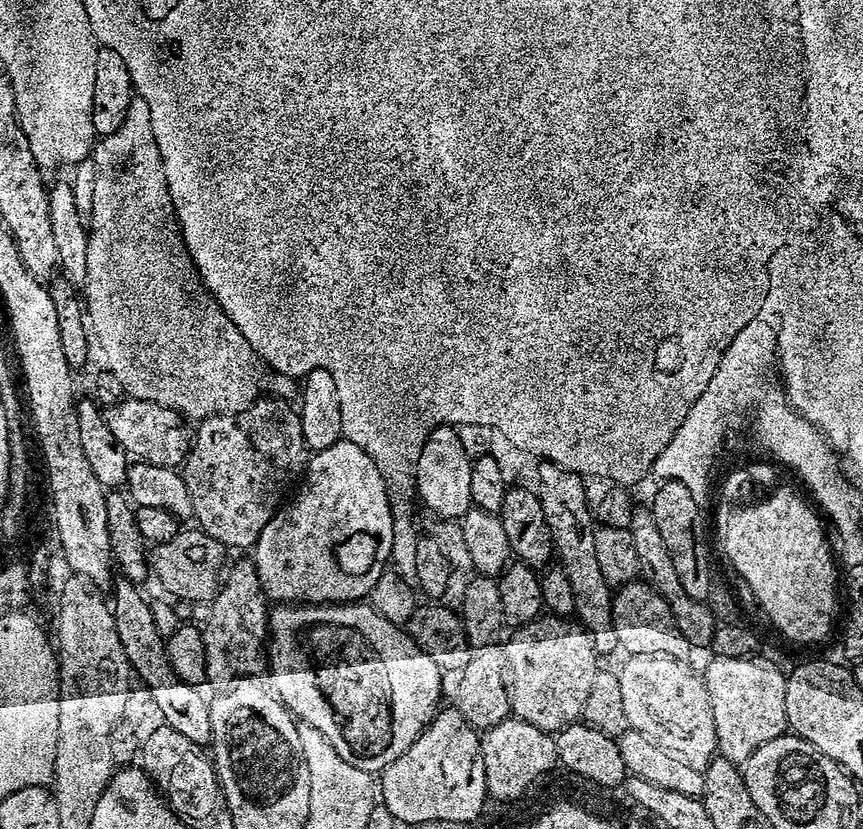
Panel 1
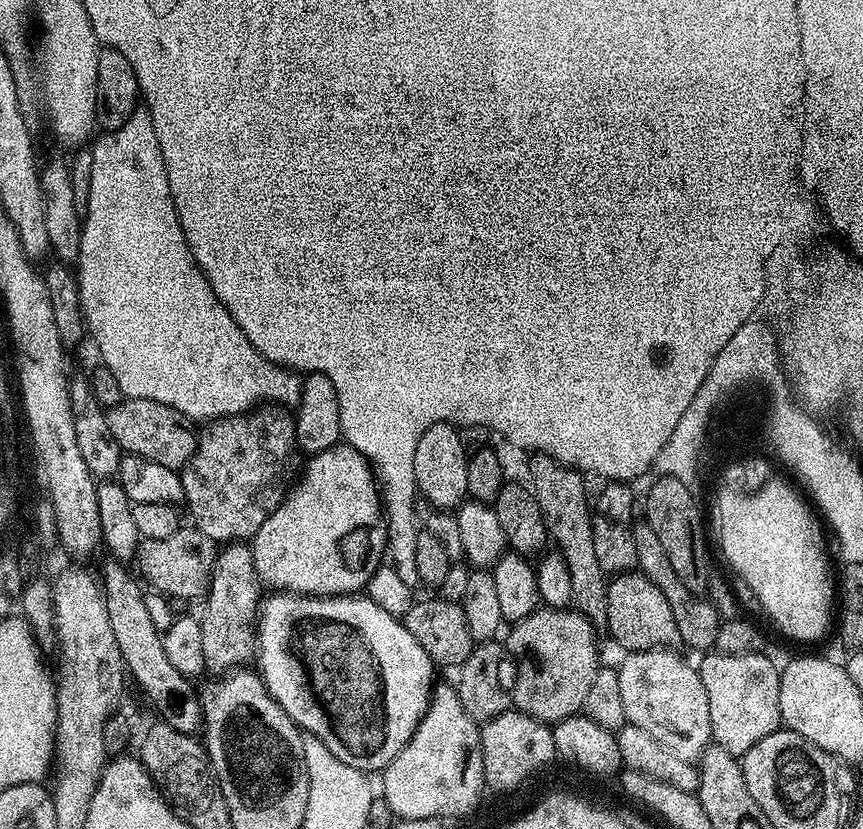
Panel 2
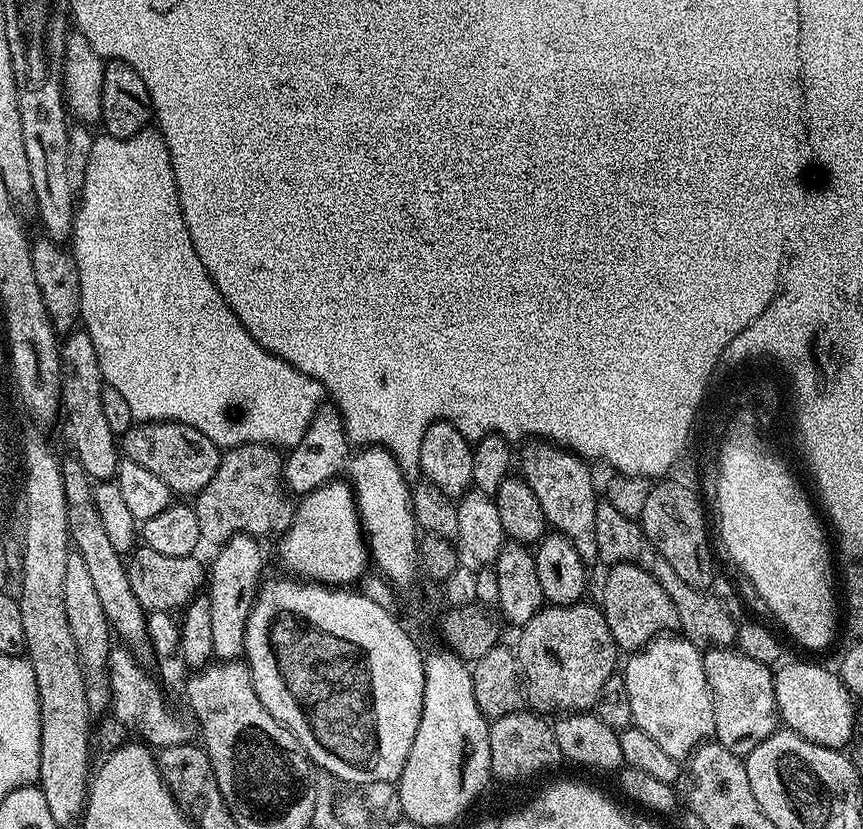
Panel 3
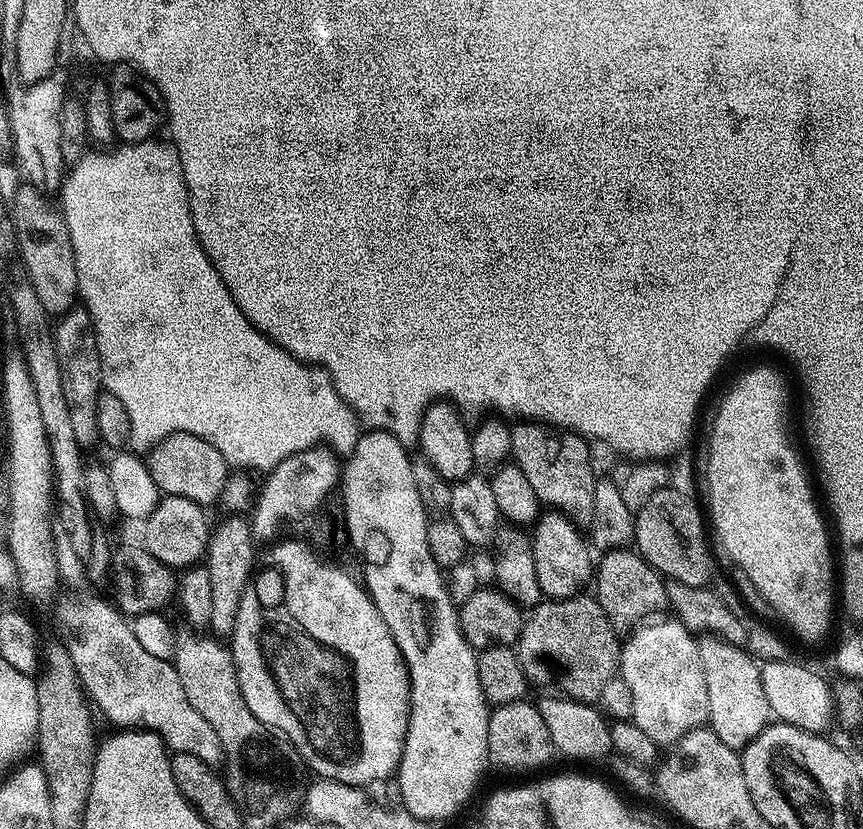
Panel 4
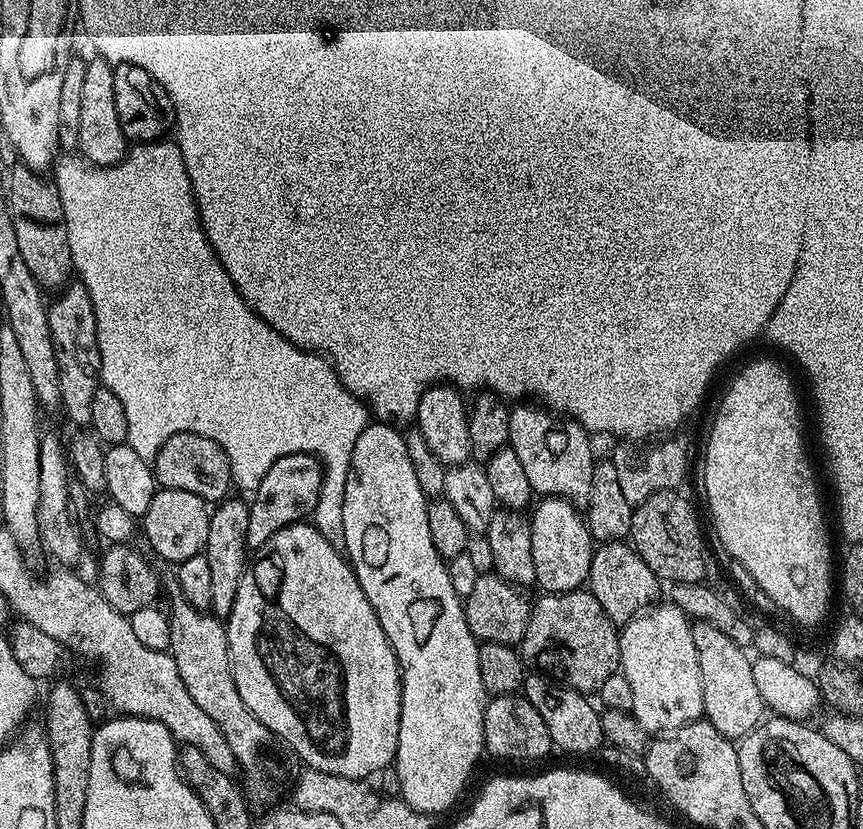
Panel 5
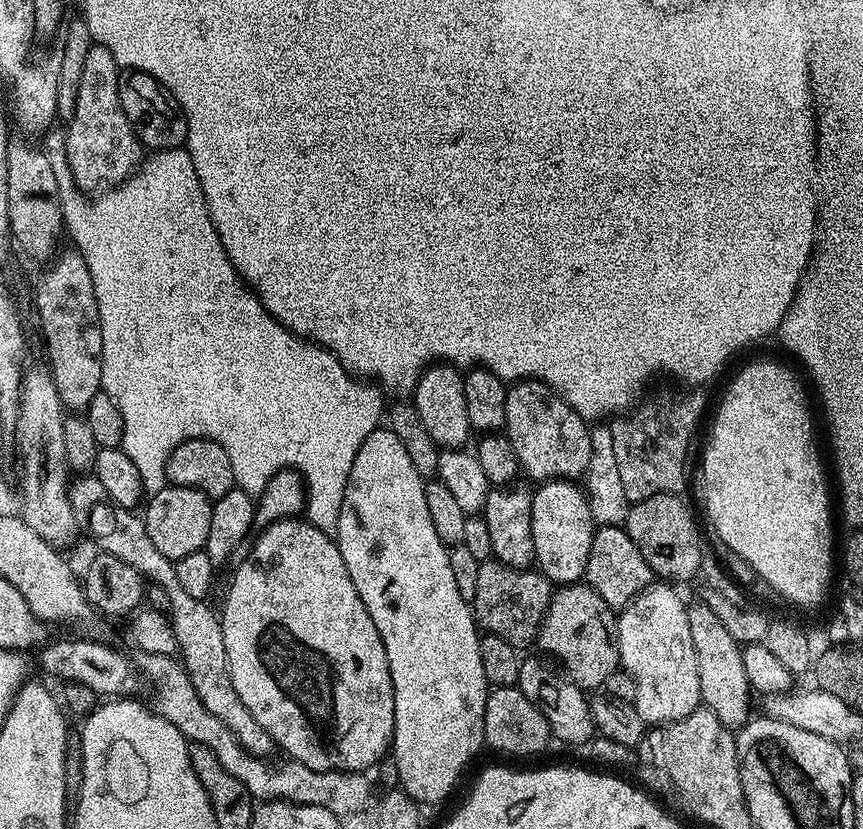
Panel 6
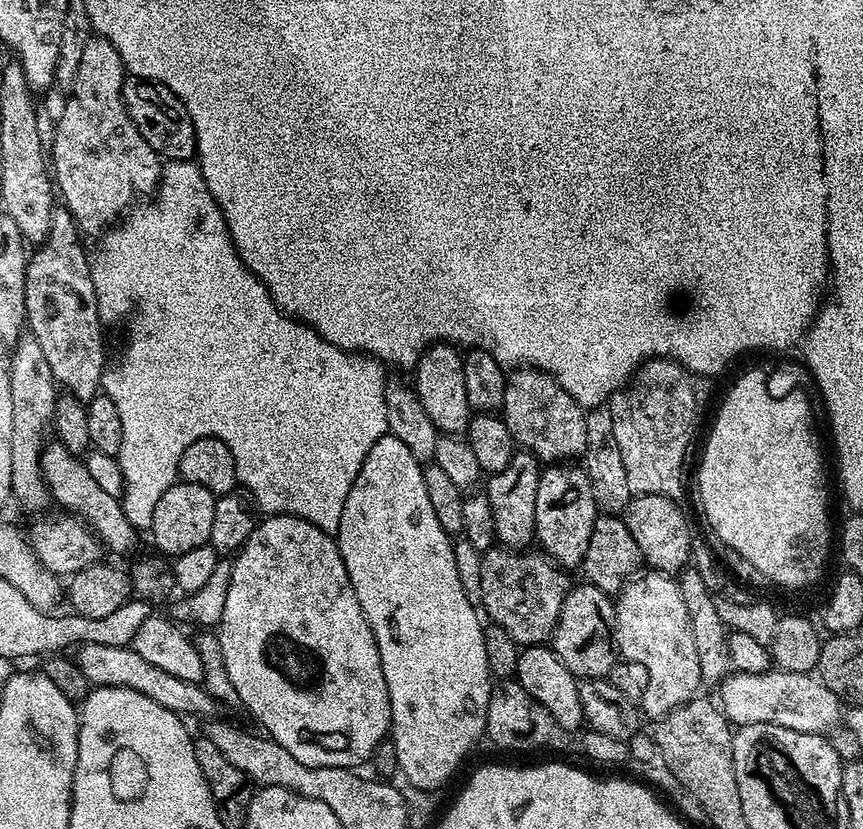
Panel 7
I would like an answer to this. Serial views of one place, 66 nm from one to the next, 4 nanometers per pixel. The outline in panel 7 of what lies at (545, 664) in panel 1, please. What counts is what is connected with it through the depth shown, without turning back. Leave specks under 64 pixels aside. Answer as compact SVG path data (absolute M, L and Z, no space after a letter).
M580 582L580 585L569 587L566 598L562 602L560 617L550 637L550 647L558 659L572 671L577 678L604 678L608 671L618 662L618 649L614 635L613 617L616 615L616 606L609 593L595 588L593 584Z

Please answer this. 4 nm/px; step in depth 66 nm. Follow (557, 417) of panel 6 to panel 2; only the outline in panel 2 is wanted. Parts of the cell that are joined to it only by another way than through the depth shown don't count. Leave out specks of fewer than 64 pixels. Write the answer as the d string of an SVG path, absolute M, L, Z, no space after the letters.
M537 453L530 459L530 478L528 478L532 493L543 512L544 521L551 541L558 545L557 549L570 567L571 590L577 611L588 617L593 626L607 625L606 594L608 593L608 578L595 557L592 517L593 511L590 496L586 494L585 477L570 468L560 464L551 456Z

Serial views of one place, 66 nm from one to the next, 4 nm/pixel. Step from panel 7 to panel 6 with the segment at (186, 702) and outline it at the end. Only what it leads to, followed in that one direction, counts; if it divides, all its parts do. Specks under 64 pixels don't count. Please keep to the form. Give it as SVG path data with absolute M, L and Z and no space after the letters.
M54 640L45 643L38 652L40 668L46 675L57 676L60 682L72 681L90 686L100 698L132 698L137 695L136 691L142 685L142 673L118 649L98 640Z

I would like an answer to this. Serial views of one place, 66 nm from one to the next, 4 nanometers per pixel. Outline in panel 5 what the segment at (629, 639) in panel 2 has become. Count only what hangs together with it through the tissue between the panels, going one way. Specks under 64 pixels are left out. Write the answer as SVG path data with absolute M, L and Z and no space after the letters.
M609 540L593 551L586 588L594 594L594 598L598 598L602 610L606 610L613 624L623 626L633 616L639 616L655 601L652 599L659 594L660 587L660 577L654 574L654 570L650 570L650 566L646 566L631 543Z

